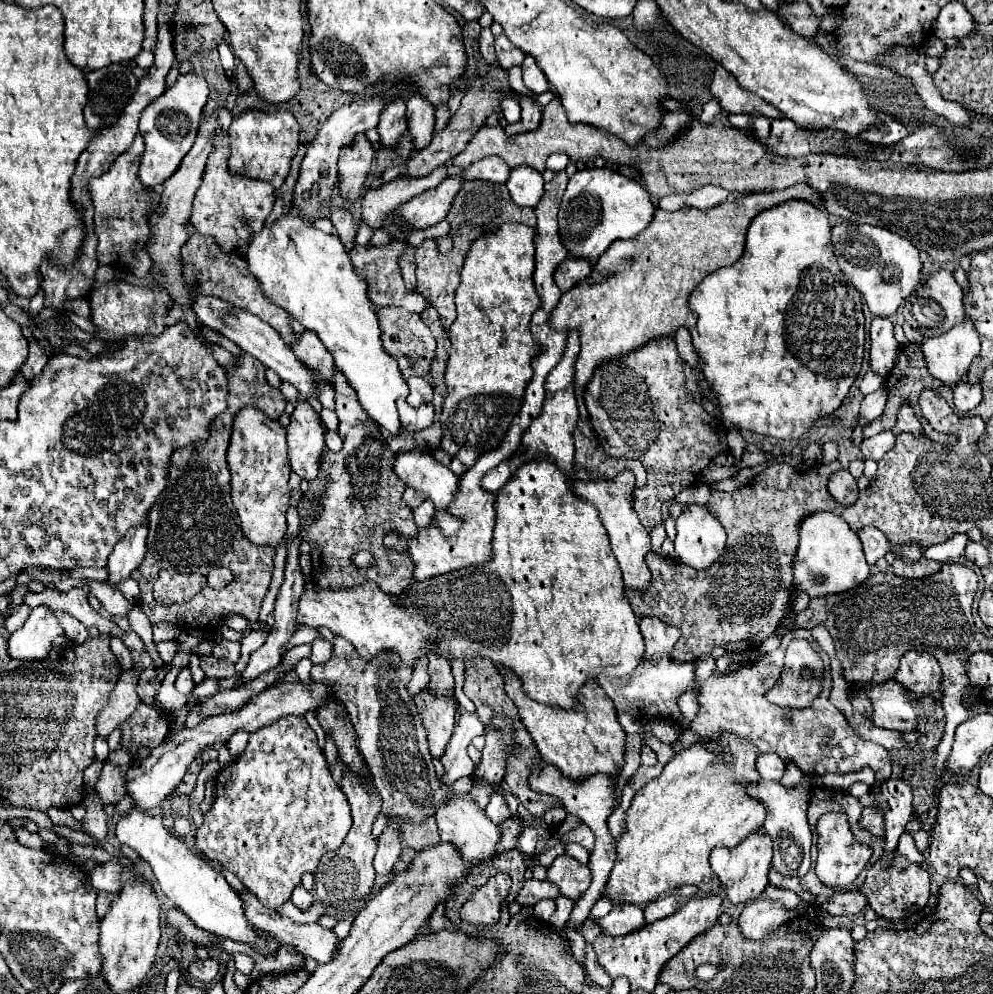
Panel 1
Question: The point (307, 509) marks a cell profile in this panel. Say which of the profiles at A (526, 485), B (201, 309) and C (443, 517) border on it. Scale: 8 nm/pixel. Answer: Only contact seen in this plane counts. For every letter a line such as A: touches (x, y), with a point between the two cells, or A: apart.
A: touches (359, 585)
B: touches (335, 394)
C: touches (396, 474)

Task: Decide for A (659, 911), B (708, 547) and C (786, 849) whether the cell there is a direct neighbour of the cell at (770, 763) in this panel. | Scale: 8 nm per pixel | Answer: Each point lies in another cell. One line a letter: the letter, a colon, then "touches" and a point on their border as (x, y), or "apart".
A: apart
B: apart
C: touches (770, 780)

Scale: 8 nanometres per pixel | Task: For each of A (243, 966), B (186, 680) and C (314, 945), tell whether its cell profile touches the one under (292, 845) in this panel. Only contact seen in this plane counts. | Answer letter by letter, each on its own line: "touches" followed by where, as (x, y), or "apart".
A: apart
B: apart
C: touches (260, 901)

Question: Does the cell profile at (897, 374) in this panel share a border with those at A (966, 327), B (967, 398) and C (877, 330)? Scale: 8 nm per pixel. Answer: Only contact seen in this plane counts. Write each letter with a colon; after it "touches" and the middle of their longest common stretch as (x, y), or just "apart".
A: touches (929, 371)
B: touches (952, 395)
C: touches (894, 362)

